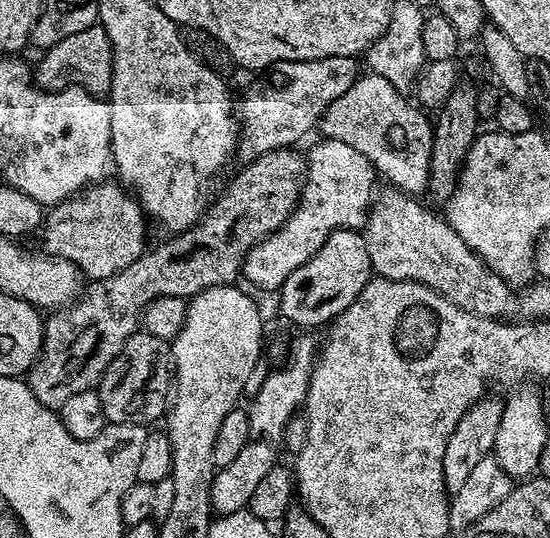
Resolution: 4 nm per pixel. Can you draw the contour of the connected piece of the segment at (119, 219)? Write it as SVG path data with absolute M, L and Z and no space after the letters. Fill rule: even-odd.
M108 182L93 183L71 199L62 200L45 214L42 224L43 250L57 259L70 261L81 276L92 281L134 265L146 250L144 238L149 224L144 210L119 182Z

